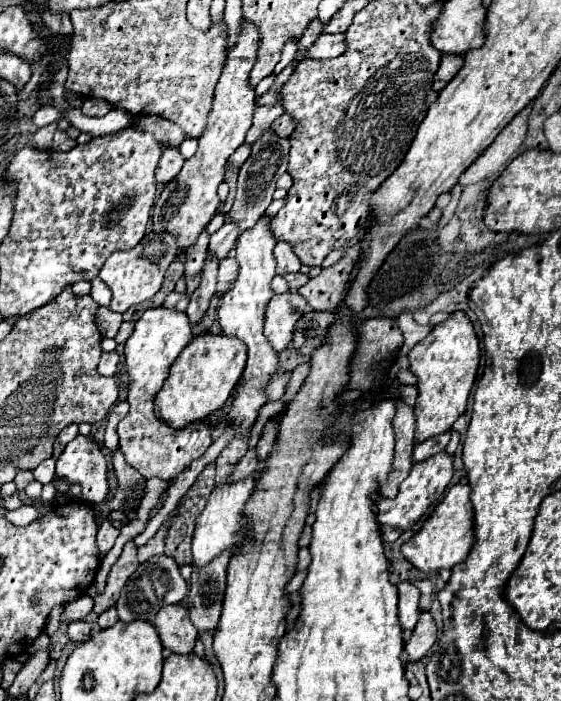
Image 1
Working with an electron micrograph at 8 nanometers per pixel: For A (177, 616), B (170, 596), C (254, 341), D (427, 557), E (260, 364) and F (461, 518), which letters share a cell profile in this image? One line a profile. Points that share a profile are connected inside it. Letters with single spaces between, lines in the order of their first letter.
A
B
C E
D F

